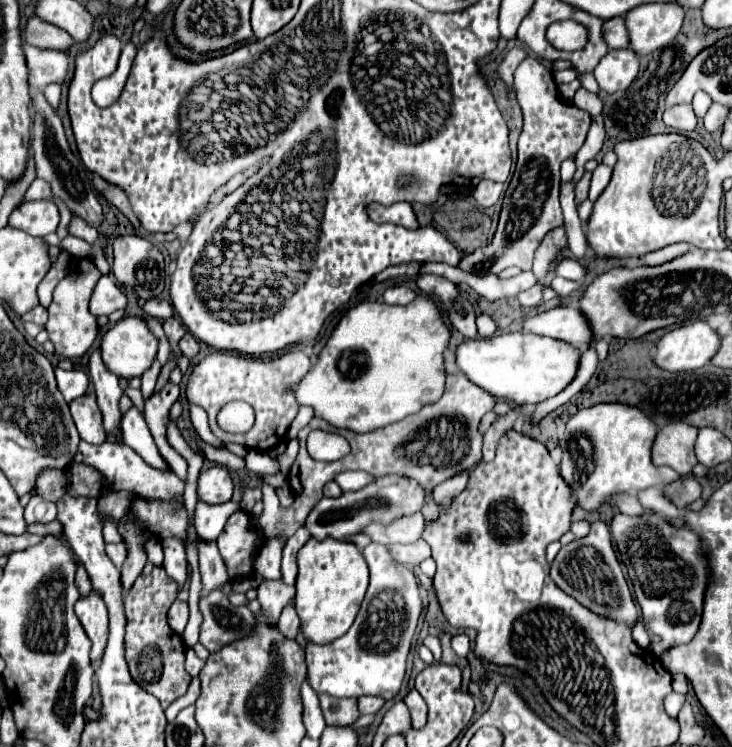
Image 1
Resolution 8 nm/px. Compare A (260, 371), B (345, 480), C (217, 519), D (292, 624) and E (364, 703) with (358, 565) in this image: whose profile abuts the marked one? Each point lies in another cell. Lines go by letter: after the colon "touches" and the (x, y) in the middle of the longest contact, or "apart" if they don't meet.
A: apart
B: apart
C: apart
D: touches (298, 615)
E: apart

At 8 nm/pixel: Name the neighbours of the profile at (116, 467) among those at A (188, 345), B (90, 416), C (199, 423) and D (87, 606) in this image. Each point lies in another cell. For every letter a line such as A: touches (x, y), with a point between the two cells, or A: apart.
A: apart
B: touches (93, 444)
C: apart
D: apart

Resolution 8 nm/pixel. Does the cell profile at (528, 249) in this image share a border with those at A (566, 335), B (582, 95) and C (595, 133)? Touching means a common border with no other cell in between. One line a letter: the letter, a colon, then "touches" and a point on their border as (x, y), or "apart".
A: apart
B: touches (582, 109)
C: touches (585, 136)

